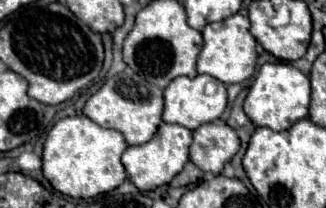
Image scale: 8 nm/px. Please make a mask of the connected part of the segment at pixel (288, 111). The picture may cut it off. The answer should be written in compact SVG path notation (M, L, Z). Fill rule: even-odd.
M288 62L264 64L254 78L250 92L244 102L244 112L256 126L266 126L272 130L288 130L292 124L308 116L310 106L310 80Z

